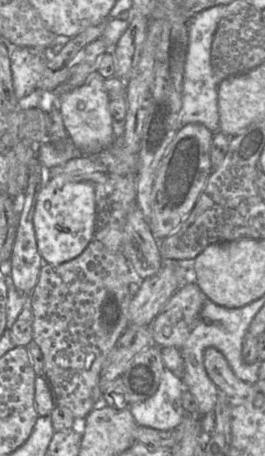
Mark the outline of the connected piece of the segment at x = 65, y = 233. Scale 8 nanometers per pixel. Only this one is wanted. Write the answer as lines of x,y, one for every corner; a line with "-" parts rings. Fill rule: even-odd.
50,178
40,190
33,214
33,226
43,262
60,265
81,255
95,231
95,184

